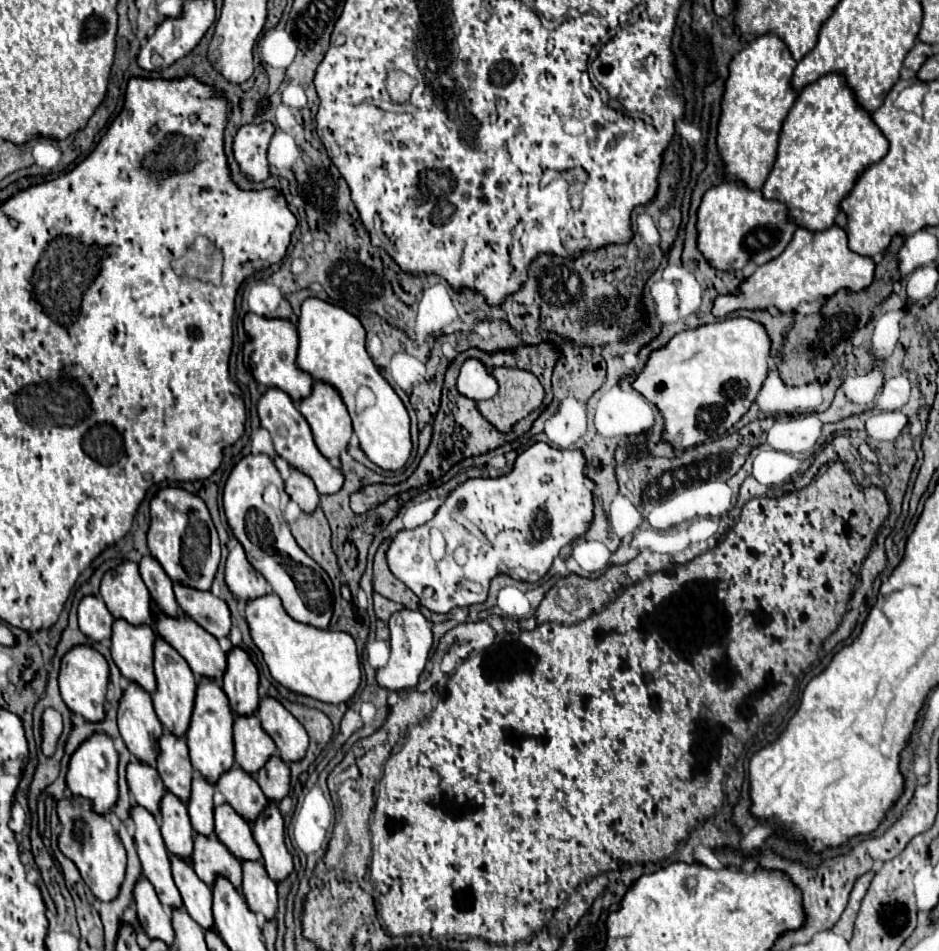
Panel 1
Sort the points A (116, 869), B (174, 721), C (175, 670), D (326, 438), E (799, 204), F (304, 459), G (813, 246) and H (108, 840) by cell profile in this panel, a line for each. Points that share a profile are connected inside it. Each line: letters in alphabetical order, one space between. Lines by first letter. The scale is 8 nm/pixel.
A H
B C
D
E
F
G

